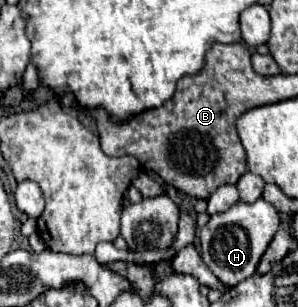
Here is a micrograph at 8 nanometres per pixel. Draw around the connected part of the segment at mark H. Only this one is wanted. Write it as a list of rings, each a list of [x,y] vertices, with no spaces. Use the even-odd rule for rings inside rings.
[[[256,200],[254,204],[246,202],[236,202],[230,210],[210,216],[210,222],[200,230],[200,254],[206,262],[206,266],[214,272],[214,276],[226,284],[234,286],[248,276],[252,276],[270,246],[274,234],[278,232],[280,226],[280,214],[278,210],[266,202],[266,200]]]

